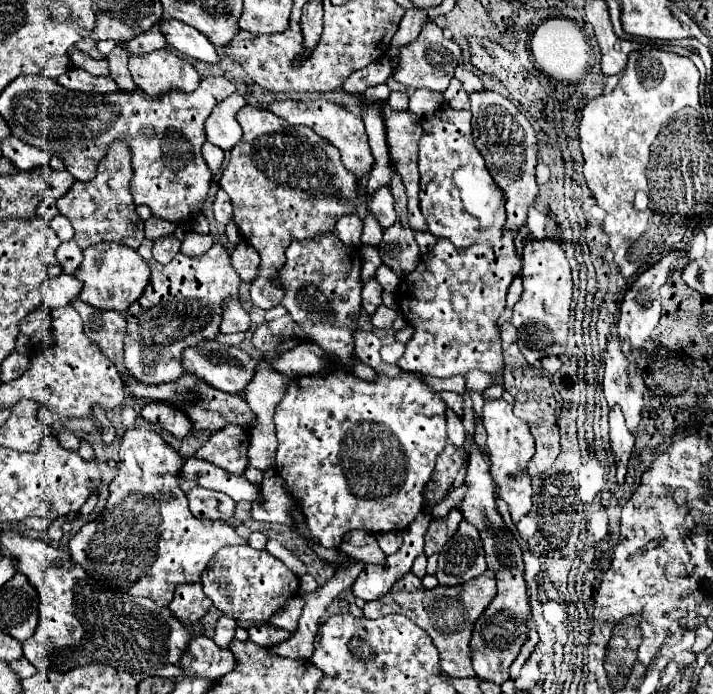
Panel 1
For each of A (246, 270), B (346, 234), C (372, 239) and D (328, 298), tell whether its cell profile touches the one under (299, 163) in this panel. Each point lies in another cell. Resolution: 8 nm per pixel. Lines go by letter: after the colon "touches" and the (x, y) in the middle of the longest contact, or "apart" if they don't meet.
A: touches (257, 254)
B: touches (347, 214)
C: touches (375, 219)
D: touches (285, 262)

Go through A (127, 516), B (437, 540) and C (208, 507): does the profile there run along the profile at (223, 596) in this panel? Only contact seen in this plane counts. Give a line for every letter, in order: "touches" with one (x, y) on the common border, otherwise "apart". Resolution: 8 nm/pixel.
A: touches (208, 562)
B: apart
C: apart

